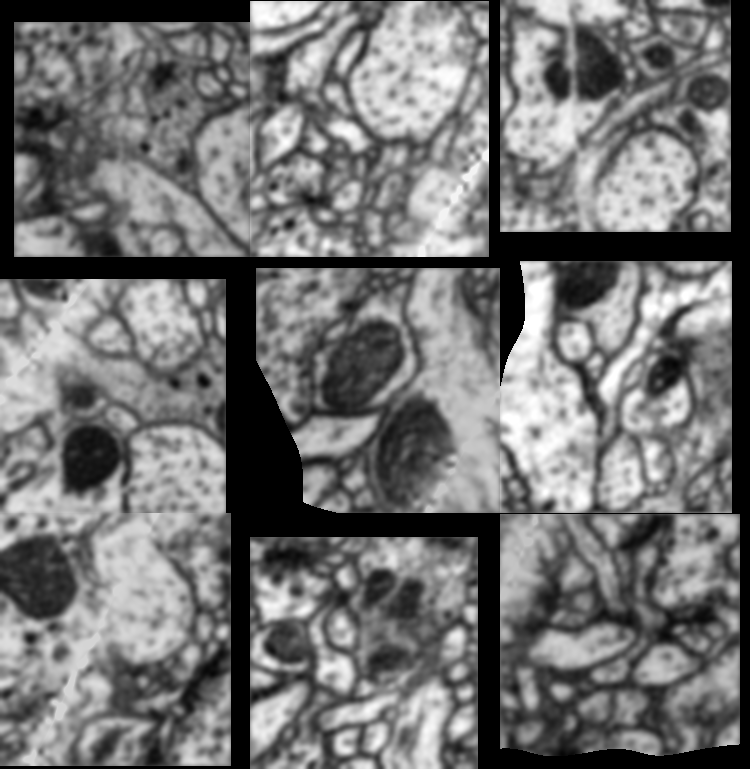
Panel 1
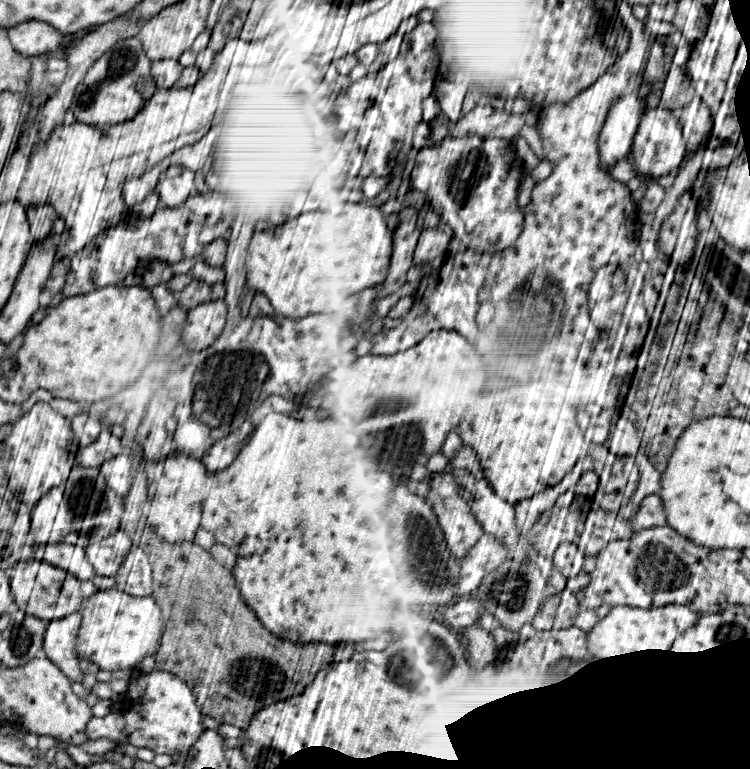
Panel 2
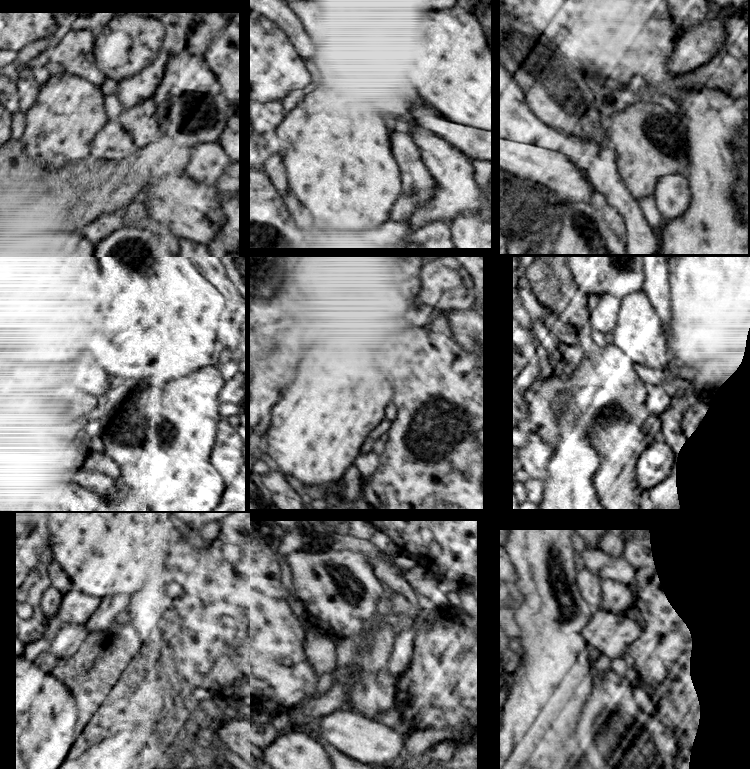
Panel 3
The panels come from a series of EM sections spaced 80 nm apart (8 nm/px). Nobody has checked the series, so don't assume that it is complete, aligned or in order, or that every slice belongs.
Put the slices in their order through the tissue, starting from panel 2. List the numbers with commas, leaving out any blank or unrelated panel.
2, 3, 1

